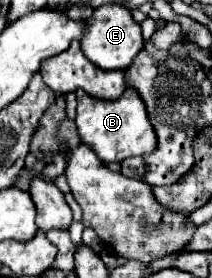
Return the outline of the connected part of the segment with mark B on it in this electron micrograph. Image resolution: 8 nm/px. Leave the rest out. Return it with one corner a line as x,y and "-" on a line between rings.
131,86
117,100
99,100
83,90
77,90
77,130
81,140
95,150
101,162
123,162
131,156
145,156
157,148
155,130
149,122
147,108
139,92

